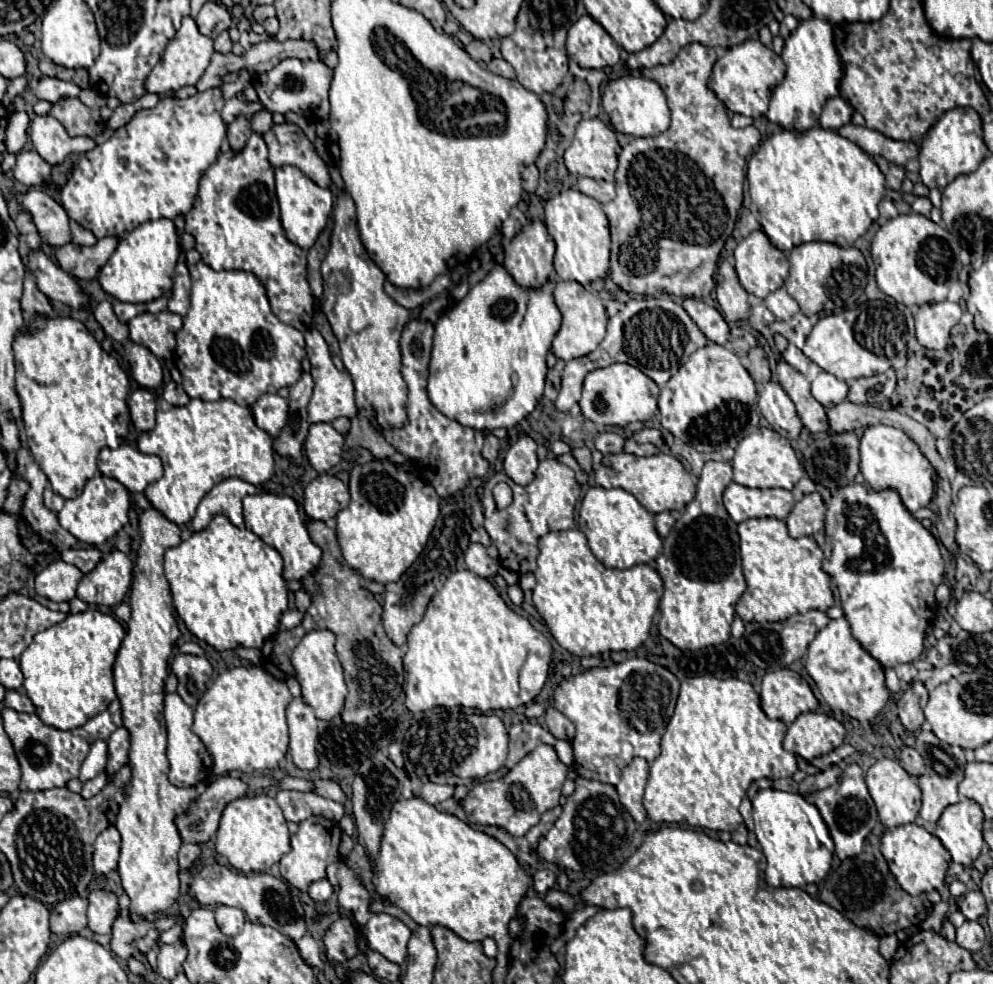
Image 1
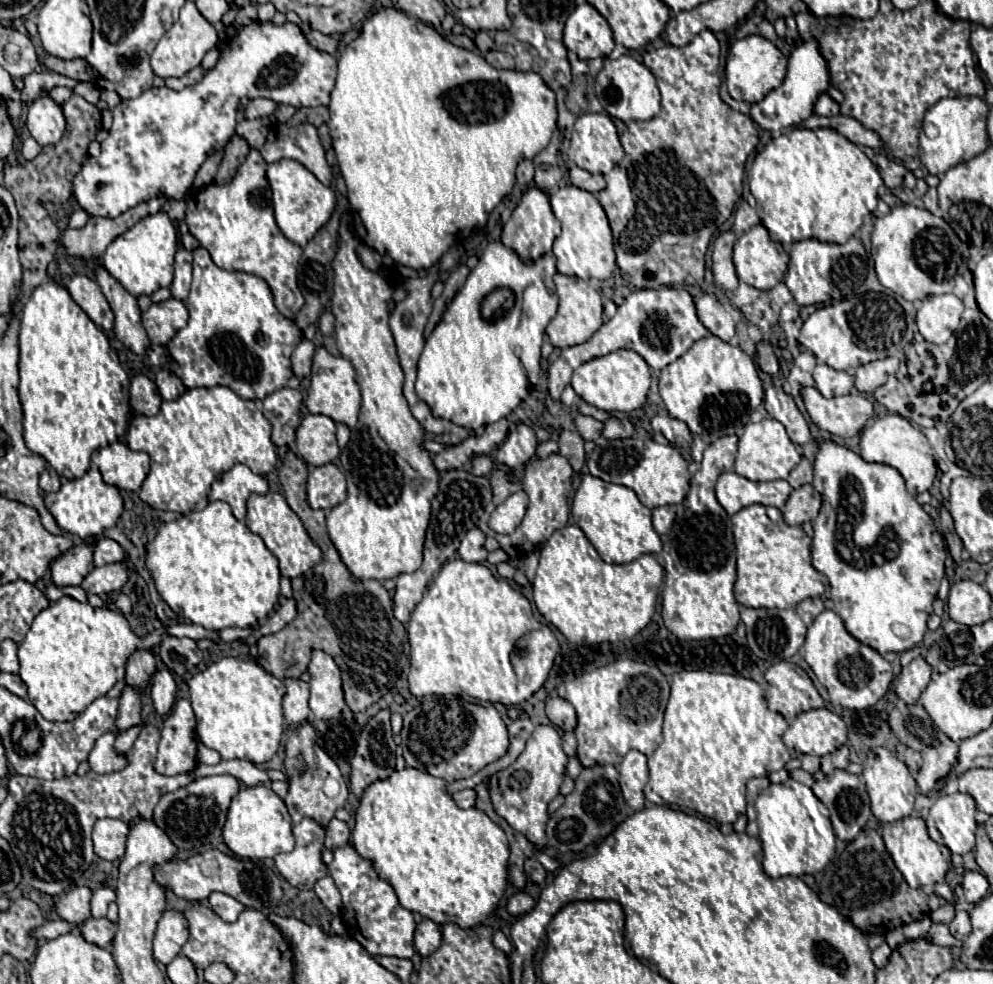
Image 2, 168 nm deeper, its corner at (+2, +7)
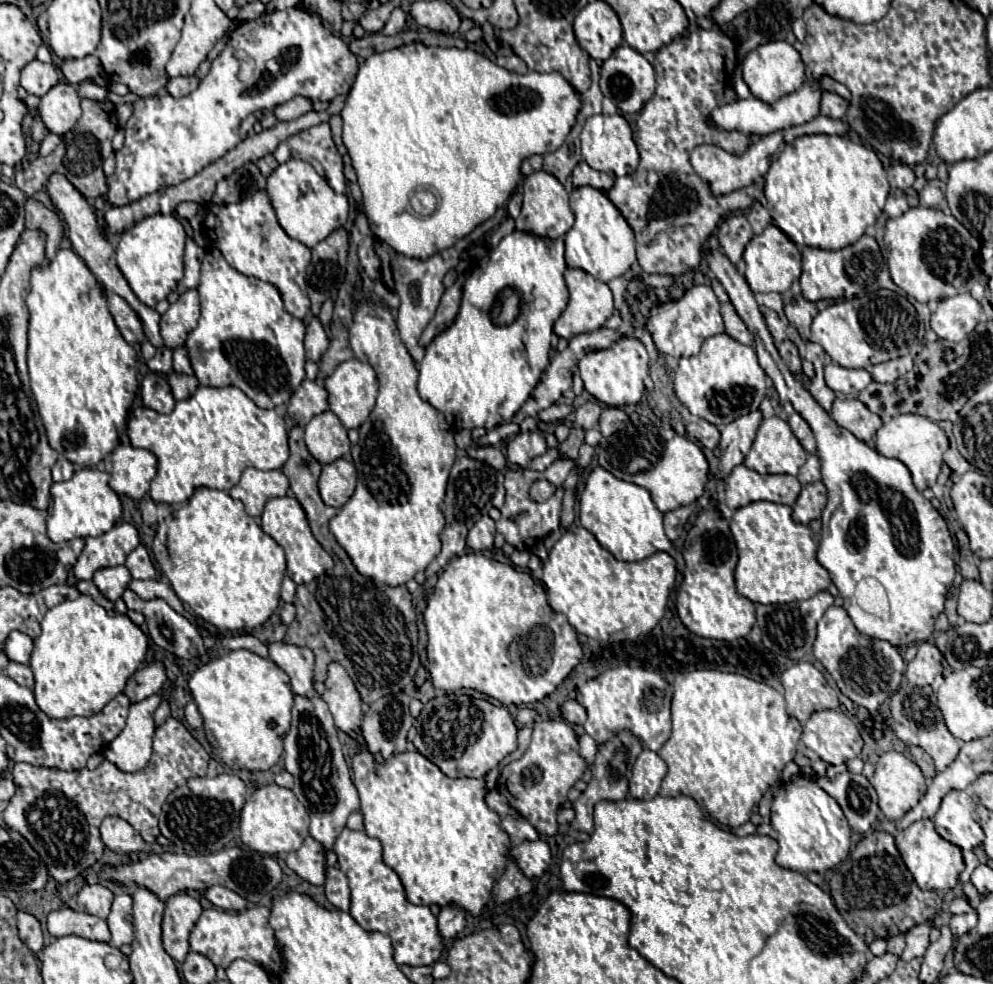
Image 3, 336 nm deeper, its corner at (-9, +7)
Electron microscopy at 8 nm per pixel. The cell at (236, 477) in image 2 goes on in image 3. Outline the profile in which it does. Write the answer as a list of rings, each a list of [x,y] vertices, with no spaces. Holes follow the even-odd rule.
[[[254,467],[244,469],[238,485],[230,489],[230,497],[244,503],[246,513],[260,517],[264,503],[270,497],[282,497],[288,491],[288,479],[282,471],[260,471]]]

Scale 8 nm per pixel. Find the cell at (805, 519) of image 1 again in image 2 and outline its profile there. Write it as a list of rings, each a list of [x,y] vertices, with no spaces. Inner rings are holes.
[[[803,485],[795,491],[791,491],[785,507],[783,517],[787,525],[803,525],[807,521],[813,521],[821,507],[821,495],[813,489],[813,485]]]

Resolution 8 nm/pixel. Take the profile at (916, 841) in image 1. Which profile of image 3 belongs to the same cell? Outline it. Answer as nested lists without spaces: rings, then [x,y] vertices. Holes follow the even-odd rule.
[[[922,819],[912,823],[906,829],[900,829],[896,833],[896,847],[908,867],[908,871],[914,875],[914,881],[920,885],[920,889],[932,889],[932,891],[948,891],[954,885],[958,885],[958,875],[964,871],[964,861],[960,849],[952,845],[950,841],[942,839],[934,823],[930,819]]]

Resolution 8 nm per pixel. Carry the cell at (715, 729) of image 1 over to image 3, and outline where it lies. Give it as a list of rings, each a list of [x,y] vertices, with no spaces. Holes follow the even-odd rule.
[[[714,669],[680,672],[674,679],[672,735],[658,751],[658,755],[668,765],[660,795],[692,797],[722,825],[738,827],[750,821],[752,811],[758,807],[764,795],[764,787],[768,789],[780,781],[786,763],[790,763],[796,755],[800,733],[800,723],[784,709],[784,697],[770,685],[758,683],[744,675],[722,673]]]

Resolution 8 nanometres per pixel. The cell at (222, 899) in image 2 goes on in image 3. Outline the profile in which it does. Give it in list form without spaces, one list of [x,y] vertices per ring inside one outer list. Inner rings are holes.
[[[222,885],[210,887],[210,889],[206,891],[206,899],[208,899],[212,905],[216,905],[216,907],[220,907],[220,909],[224,909],[224,911],[244,911],[246,905],[248,905],[248,901],[246,901],[244,897],[240,897],[238,893],[230,891],[230,889],[222,887]]]

